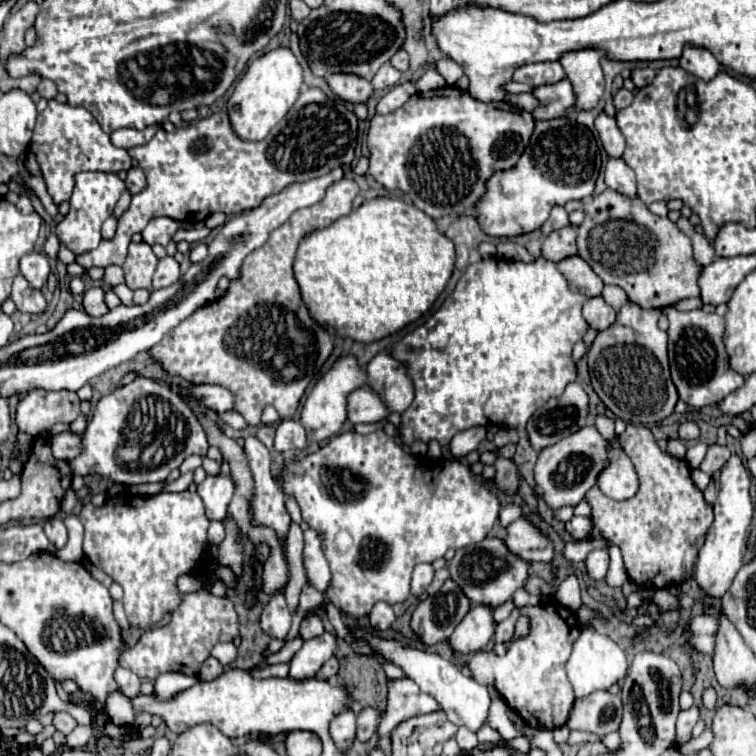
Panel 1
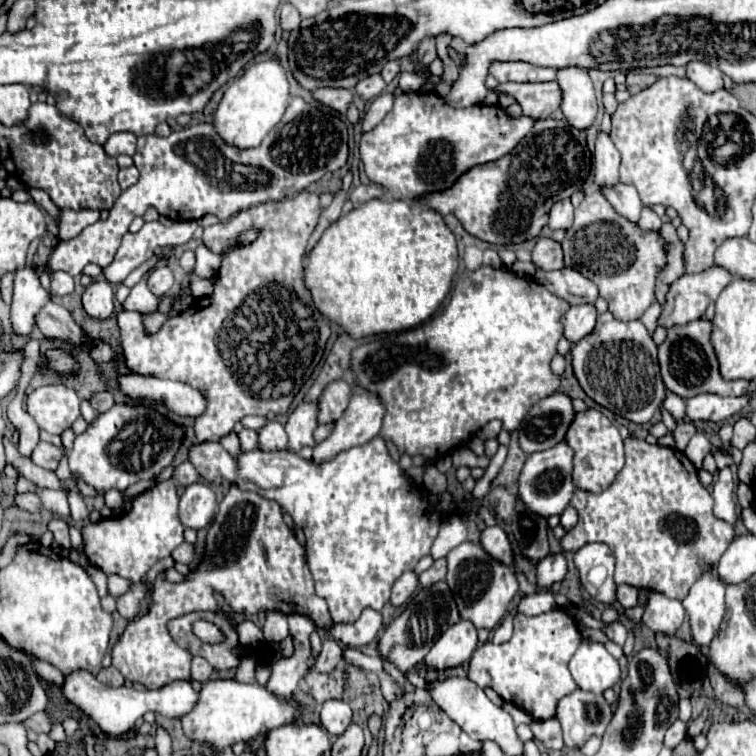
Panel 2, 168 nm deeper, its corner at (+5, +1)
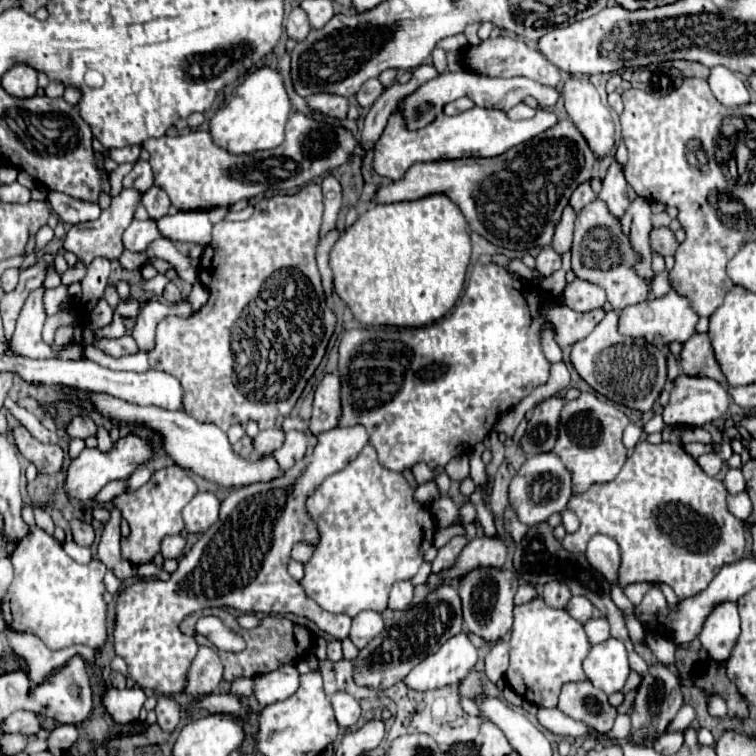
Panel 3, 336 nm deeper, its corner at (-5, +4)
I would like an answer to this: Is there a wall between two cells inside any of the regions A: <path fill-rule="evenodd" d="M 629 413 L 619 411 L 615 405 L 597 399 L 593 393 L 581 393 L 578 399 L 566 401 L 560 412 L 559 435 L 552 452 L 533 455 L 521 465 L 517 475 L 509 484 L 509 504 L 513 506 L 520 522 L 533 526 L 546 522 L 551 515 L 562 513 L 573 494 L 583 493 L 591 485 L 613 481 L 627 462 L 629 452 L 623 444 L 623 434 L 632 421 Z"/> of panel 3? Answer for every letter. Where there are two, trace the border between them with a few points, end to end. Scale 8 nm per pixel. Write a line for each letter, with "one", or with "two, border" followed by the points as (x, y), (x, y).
A: two, border (551, 452), (554, 452), (559, 457), (570, 473), (573, 493)

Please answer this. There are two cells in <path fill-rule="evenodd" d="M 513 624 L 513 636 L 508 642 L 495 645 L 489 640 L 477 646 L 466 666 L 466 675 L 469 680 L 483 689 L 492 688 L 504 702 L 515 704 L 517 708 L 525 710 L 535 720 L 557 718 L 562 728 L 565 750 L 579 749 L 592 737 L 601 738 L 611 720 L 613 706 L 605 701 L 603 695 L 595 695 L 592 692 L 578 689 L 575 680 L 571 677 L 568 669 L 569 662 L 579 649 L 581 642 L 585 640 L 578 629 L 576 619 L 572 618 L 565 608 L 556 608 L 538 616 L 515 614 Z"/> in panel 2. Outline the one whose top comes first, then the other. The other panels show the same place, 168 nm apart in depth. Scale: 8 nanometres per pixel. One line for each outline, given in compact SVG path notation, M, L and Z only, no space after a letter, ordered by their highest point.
M556 608L538 616L515 614L513 624L513 636L508 642L495 645L489 640L477 646L466 666L466 675L469 680L483 689L492 688L504 702L515 704L517 708L525 710L535 720L546 720L554 717L559 699L578 689L568 669L573 654L579 649L581 642L585 640L582 637L582 632L578 629L578 622L572 618L571 614L567 613L565 608Z
M580 689L557 702L554 718L560 722L565 750L579 749L590 738L602 737L613 713L603 695Z

